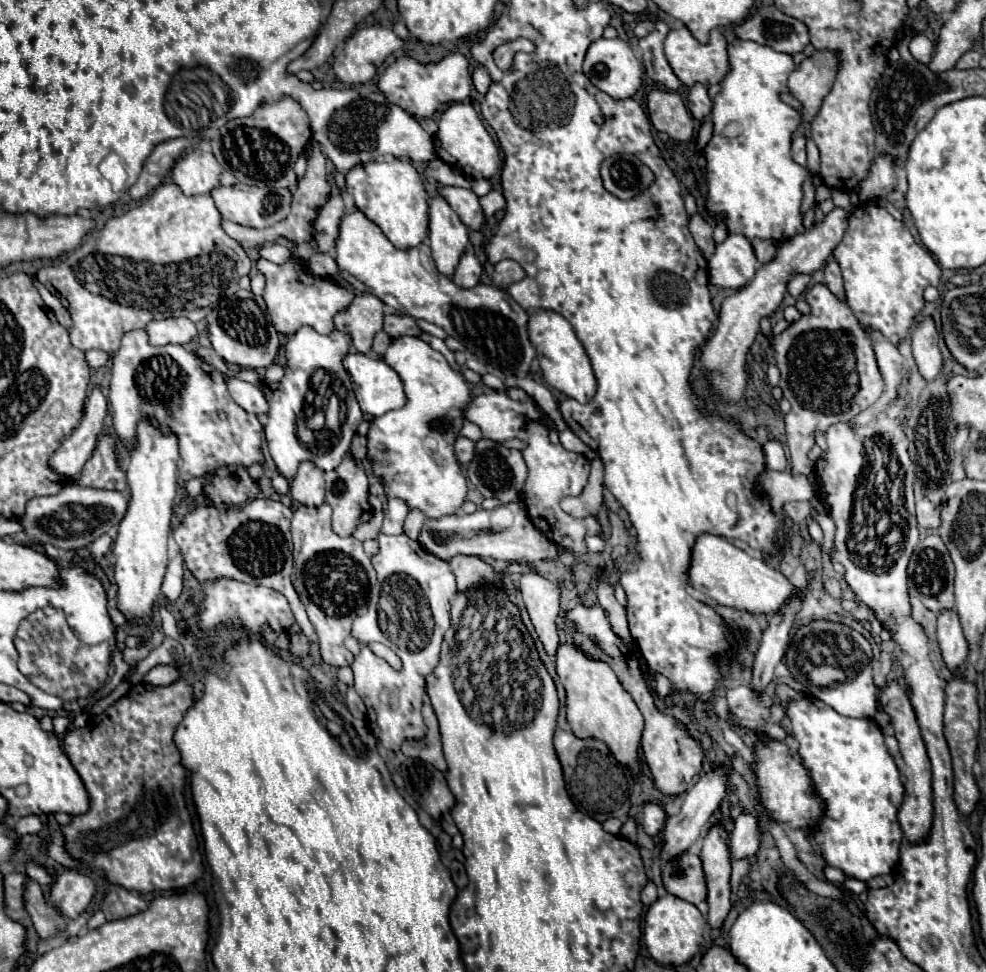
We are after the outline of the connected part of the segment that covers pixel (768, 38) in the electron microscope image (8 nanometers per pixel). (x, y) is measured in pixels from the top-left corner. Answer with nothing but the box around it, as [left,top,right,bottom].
[735,6,809,54]

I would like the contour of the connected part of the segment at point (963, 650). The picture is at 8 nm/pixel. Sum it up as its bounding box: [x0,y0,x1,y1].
[937,610,967,674]

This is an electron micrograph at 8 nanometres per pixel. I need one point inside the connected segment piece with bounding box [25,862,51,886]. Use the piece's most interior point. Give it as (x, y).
(33, 870)

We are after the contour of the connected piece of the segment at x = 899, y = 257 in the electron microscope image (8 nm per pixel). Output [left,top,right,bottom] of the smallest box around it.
[833,204,941,346]

